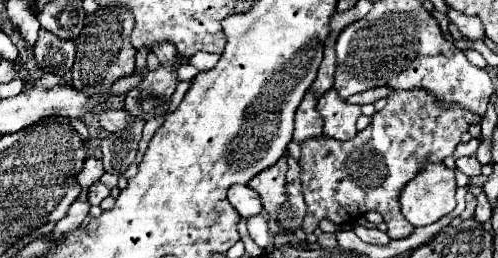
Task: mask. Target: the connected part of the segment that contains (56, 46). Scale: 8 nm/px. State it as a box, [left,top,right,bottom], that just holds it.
[33,30,75,76]

